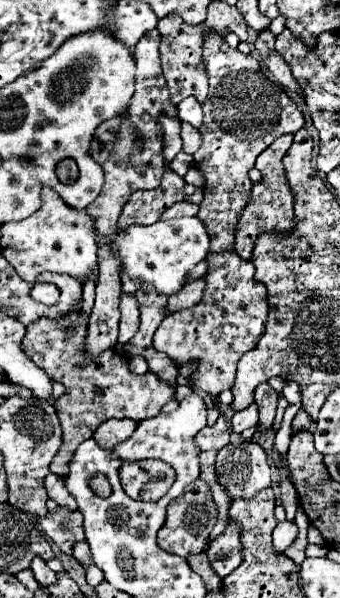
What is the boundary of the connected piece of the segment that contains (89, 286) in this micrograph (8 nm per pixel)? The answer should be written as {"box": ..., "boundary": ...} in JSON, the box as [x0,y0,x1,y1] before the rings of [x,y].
{"box":[82,281,94,317],"boundary":[[[86,281],[84,283],[84,291],[82,291],[82,313],[88,317],[94,305],[94,281]]]}

